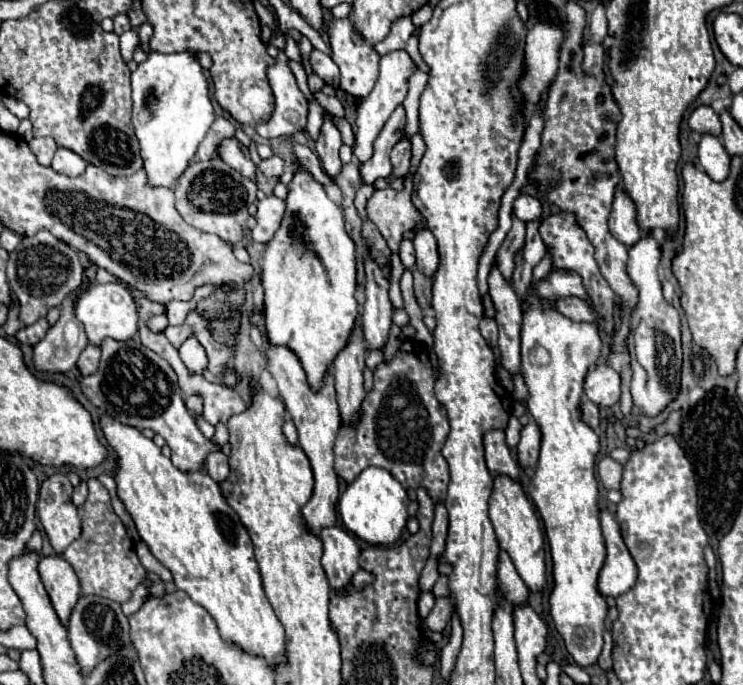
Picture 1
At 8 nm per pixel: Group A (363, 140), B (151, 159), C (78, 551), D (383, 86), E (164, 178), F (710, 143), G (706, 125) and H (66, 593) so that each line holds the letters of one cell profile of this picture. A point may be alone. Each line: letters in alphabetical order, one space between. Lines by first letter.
A D
B E
C
F
G
H

